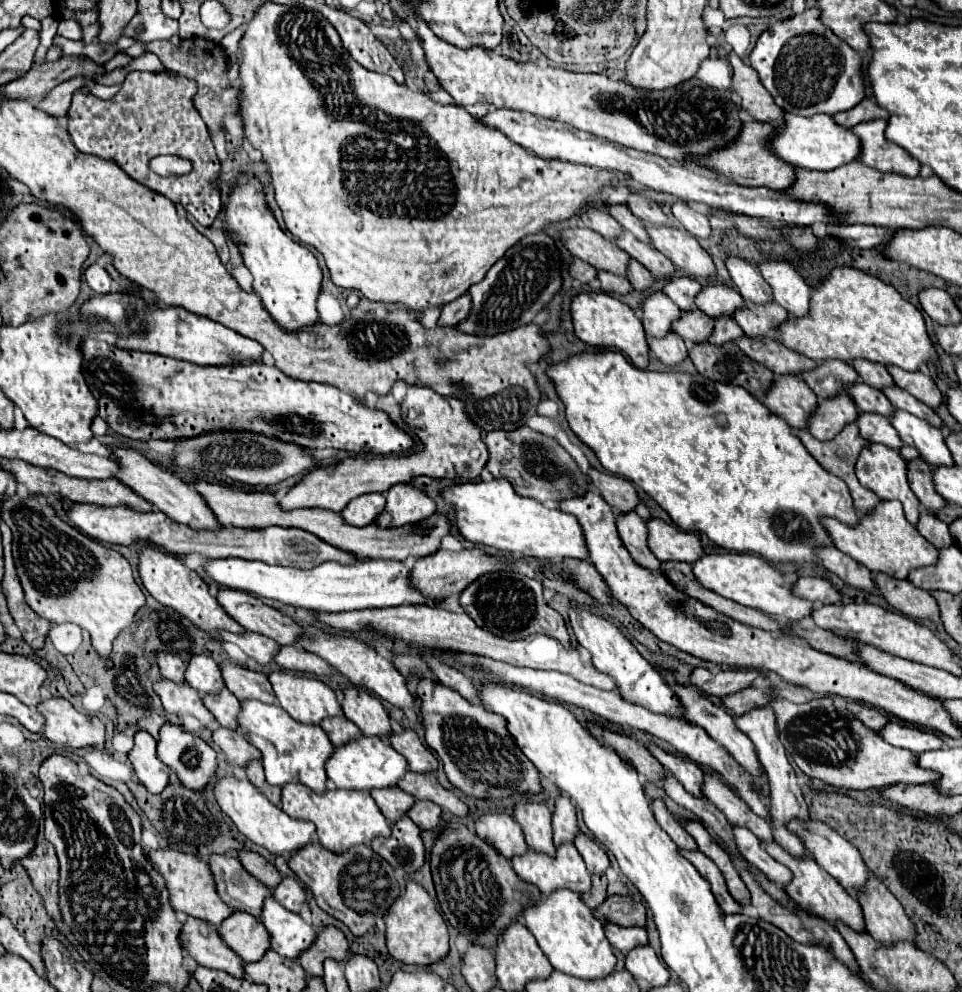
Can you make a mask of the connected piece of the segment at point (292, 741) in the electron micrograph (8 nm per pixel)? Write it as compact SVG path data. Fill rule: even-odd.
M260 701L242 703L238 723L244 737L248 735L248 741L262 753L266 781L270 785L282 787L286 783L302 783L320 795L328 789L326 761L332 757L334 747L320 725L298 723L292 717L288 717L278 705L264 705Z

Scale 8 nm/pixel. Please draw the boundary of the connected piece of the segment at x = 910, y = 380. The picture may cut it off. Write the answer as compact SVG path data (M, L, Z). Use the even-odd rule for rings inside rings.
M888 367L888 371L892 373L892 377L900 389L908 391L918 401L926 403L930 409L938 409L942 405L940 389L930 379L930 375L926 375L924 371L910 373L910 371L900 371L900 367Z

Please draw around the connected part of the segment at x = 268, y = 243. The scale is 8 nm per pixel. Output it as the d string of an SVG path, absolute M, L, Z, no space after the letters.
M242 175L230 195L226 205L226 229L238 243L244 265L254 277L254 291L262 299L262 305L272 319L284 331L298 331L302 327L318 325L320 313L316 303L322 289L322 269L306 247L278 227L272 211L264 203L262 185L250 175Z

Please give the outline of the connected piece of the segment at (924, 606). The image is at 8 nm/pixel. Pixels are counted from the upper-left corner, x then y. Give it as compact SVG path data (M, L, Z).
M878 573L874 581L882 595L886 597L886 601L900 613L912 619L930 619L940 615L936 599L928 591L914 587L910 581L894 579L886 573Z

